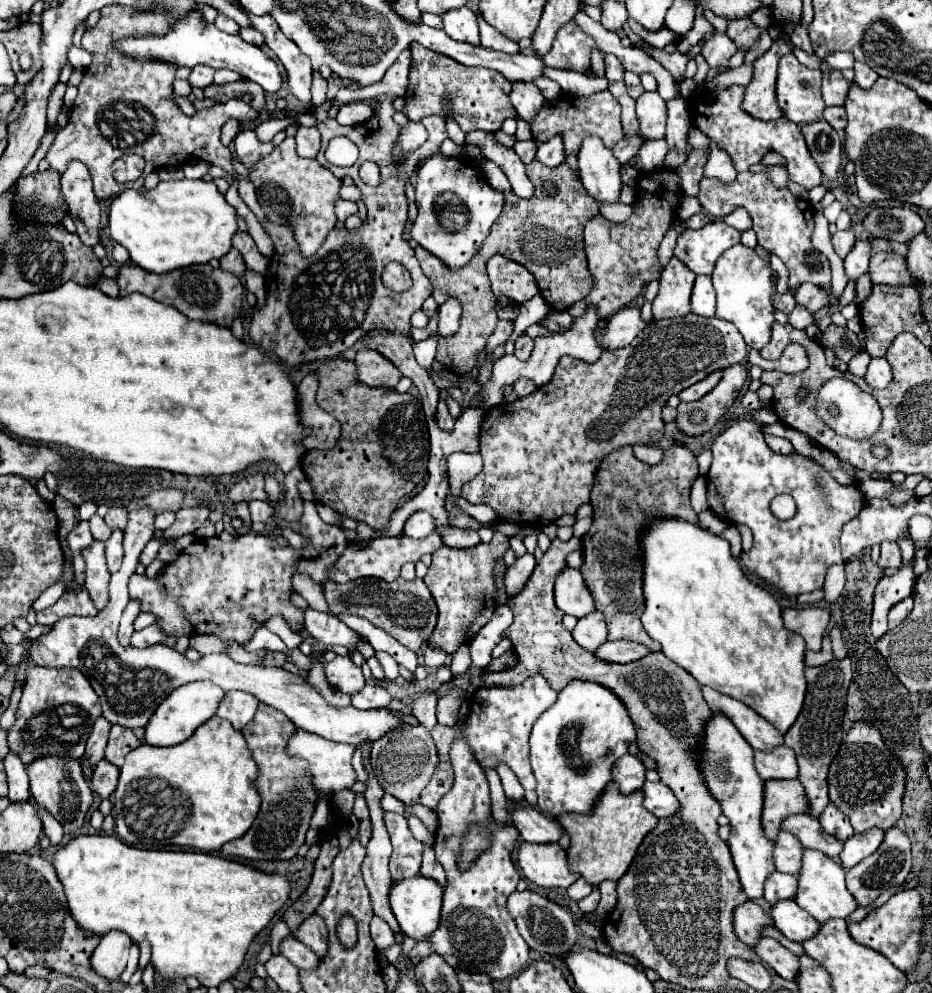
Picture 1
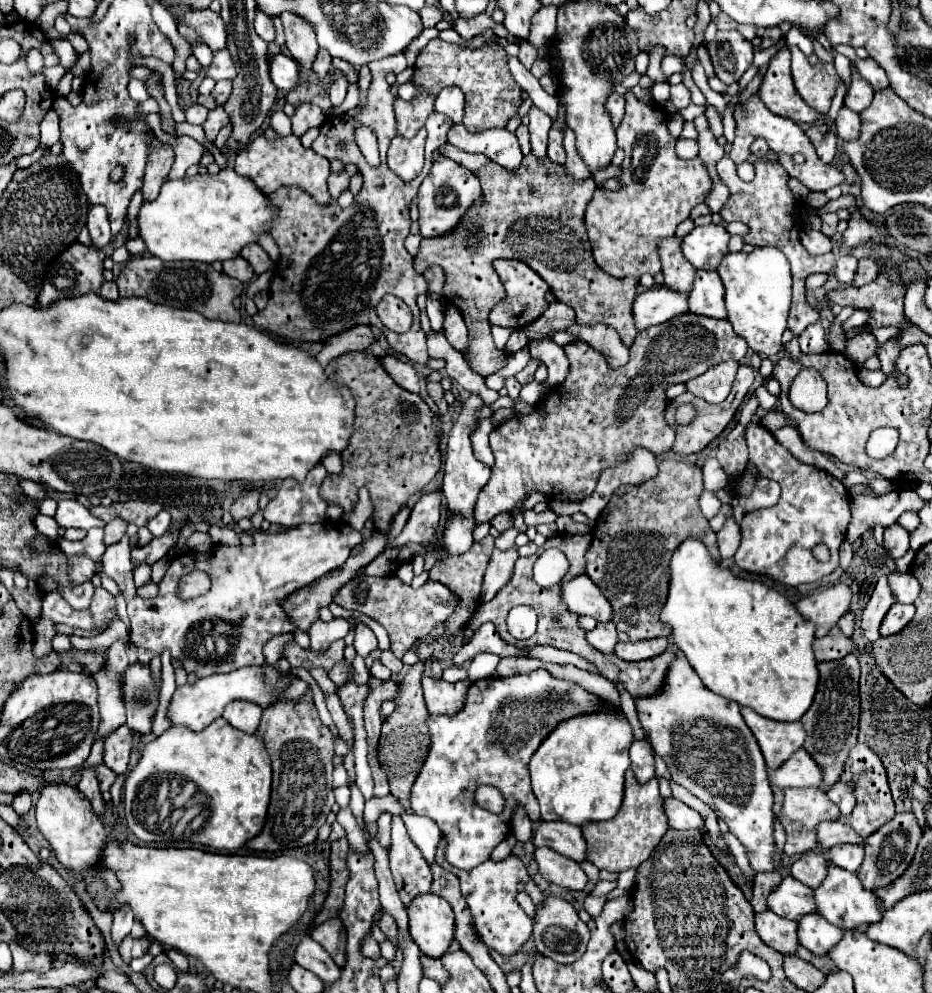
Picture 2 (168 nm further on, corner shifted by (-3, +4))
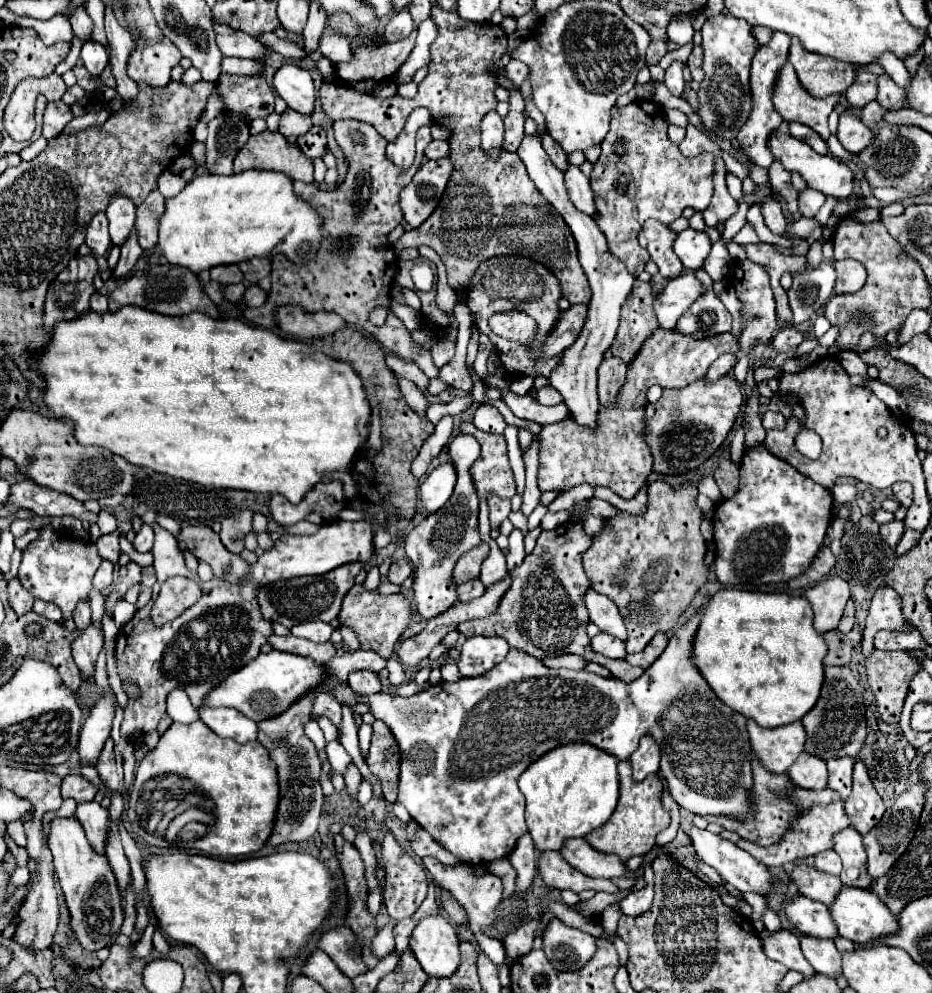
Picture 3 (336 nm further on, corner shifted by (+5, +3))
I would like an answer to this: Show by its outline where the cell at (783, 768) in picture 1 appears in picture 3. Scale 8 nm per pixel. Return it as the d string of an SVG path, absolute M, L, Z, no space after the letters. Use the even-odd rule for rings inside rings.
M802 753L790 767L788 775L794 779L794 783L798 783L798 787L804 789L824 789L828 783L826 761L810 753Z

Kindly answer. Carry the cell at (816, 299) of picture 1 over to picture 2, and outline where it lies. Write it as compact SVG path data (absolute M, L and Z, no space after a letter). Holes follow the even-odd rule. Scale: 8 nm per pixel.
M884 264L882 274L862 286L862 288L838 288L826 292L826 300L840 304L840 306L854 306L854 308L864 308L872 312L872 318L868 322L870 328L882 328L882 326L902 326L904 322L904 294L906 294L906 284L902 278L894 272L890 272L890 266Z

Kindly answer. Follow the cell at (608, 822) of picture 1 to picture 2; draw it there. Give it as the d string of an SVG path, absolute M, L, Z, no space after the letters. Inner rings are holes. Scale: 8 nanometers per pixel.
M628 770L624 776L624 800L618 814L610 820L588 822L582 826L586 838L586 860L592 862L598 870L624 872L628 868L638 868L660 842L668 830L666 814L662 810L662 796L658 790L658 780L652 778L646 784L638 784L634 772Z

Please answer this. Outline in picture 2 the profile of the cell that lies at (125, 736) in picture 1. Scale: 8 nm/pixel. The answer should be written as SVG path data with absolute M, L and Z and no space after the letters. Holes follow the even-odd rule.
M126 726L116 728L104 742L104 764L116 770L116 774L126 774L132 746L134 746L134 732L128 730Z

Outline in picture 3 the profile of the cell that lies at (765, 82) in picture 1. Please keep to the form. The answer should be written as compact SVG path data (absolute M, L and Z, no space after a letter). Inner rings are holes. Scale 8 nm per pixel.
M790 63L778 75L774 89L774 107L784 117L784 121L798 121L812 127L824 141L830 137L828 115L838 105L840 95L812 97L798 81L798 75Z

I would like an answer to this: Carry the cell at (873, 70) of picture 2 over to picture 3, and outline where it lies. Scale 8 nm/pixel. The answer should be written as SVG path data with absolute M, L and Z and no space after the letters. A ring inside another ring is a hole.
M880 75L878 77L878 99L876 101L888 111L898 111L906 103L906 93L888 75Z

